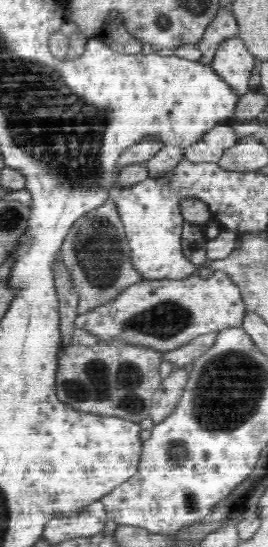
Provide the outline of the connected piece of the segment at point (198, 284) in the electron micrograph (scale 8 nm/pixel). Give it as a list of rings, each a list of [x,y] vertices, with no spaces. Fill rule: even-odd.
[[[214,271],[208,279],[194,274],[179,281],[142,278],[110,303],[80,313],[75,326],[98,340],[123,337],[131,344],[143,345],[163,353],[180,348],[200,335],[241,327],[246,315],[240,287],[224,271]]]

